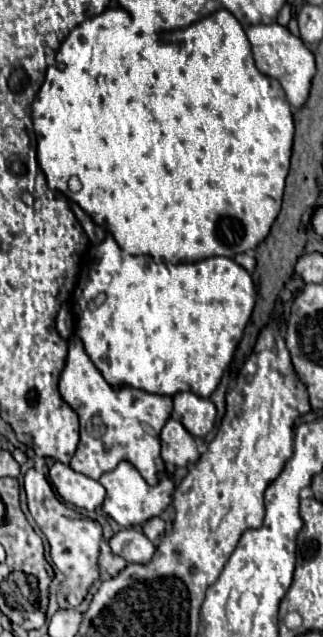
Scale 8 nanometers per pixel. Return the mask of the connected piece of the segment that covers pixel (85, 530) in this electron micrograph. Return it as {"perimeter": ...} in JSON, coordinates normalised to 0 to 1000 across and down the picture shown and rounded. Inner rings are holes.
{"perimeter":[[[105,733],[80,739],[74,749],[74,771],[87,777],[87,799],[105,808],[118,827],[155,849],[155,874],[173,893],[186,893],[204,903],[211,918],[211,947],[223,953],[241,953],[254,940],[272,931],[272,922],[303,909],[303,856],[316,849],[316,827],[291,815],[241,805],[235,799],[217,799],[204,790],[192,790],[136,743],[111,739]]]}

